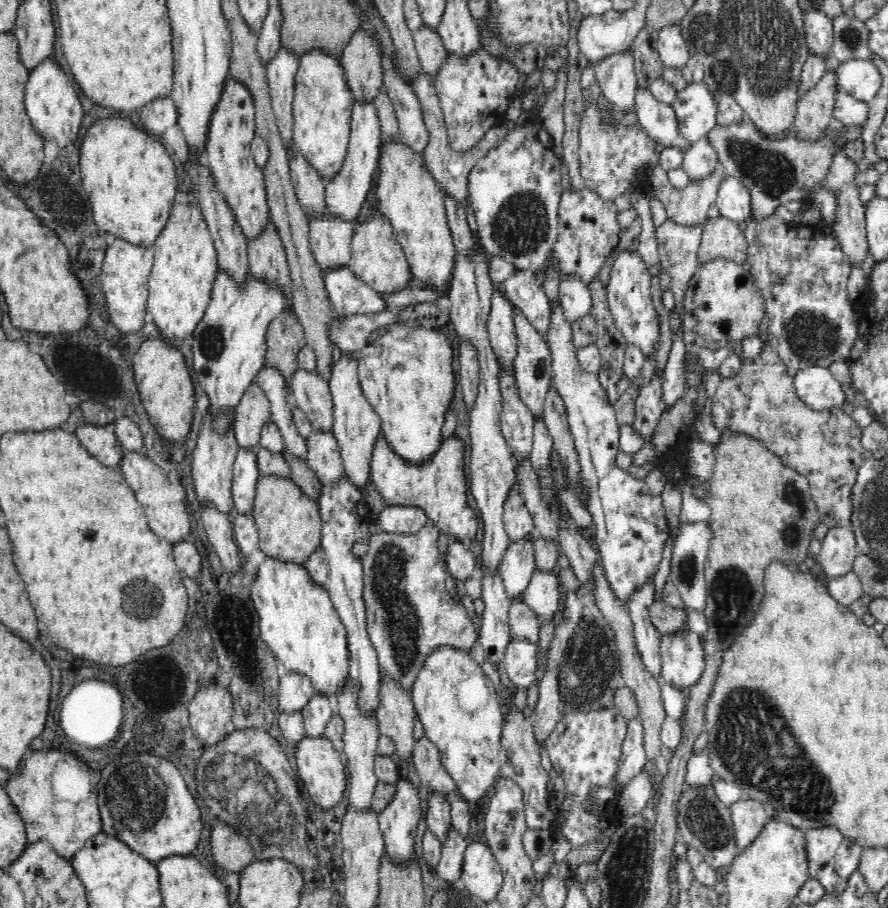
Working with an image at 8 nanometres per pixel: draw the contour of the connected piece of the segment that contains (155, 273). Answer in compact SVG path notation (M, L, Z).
M175 200L166 227L154 246L156 254L147 282L147 310L159 328L159 337L175 343L188 334L192 335L205 315L219 268L216 248L198 206L193 202L182 203L178 200Z

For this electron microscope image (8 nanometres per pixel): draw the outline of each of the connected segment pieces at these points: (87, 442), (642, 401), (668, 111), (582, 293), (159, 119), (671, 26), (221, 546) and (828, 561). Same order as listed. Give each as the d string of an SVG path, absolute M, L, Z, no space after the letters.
M83 421L75 434L80 444L102 464L120 469L125 454L112 428L94 426Z
M656 374L650 383L642 388L635 401L634 420L630 425L646 441L651 440L651 434L662 414L662 386L660 384L662 384L662 378L658 378L658 374Z
M637 86L635 105L638 124L642 126L648 136L666 147L678 147L684 152L689 150L689 144L678 131L676 113L674 113L672 105L664 105L646 86Z
M569 275L559 282L559 302L564 309L566 320L572 323L591 312L592 293L582 279Z
M171 95L154 99L139 111L145 131L158 138L161 138L168 127L178 122L178 109L175 108Z
M672 21L657 32L657 53L665 66L680 68L690 58L688 47L678 21Z
M202 503L198 511L207 538L220 557L222 566L230 572L240 570L239 550L234 538L232 517L218 512L214 506L202 506Z
M850 526L829 528L821 542L816 561L817 567L821 568L828 580L844 576L853 568L853 562L858 553Z

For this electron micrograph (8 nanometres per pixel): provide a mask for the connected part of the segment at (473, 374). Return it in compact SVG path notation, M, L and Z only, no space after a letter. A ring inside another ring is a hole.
M469 339L458 340L459 344L459 373L460 384L464 392L464 401L468 410L476 401L479 384L479 360L478 351Z

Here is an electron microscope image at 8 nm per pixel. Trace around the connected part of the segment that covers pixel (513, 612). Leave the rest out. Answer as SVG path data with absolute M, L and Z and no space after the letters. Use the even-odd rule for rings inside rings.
M511 602L508 621L511 639L521 638L538 643L539 628L542 624L524 602Z

